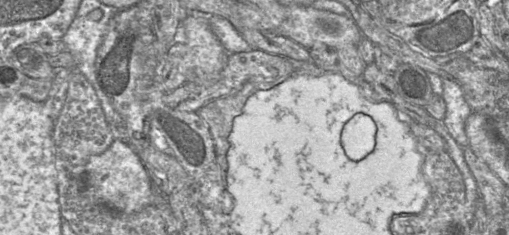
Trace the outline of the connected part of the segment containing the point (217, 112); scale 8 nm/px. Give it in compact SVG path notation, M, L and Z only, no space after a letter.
M279 79L271 83L265 81L248 82L235 94L212 100L197 111L209 126L214 139L217 161L225 181L230 148L229 136L232 132L234 118L243 113L244 106L250 96L260 90L270 90L285 80Z

